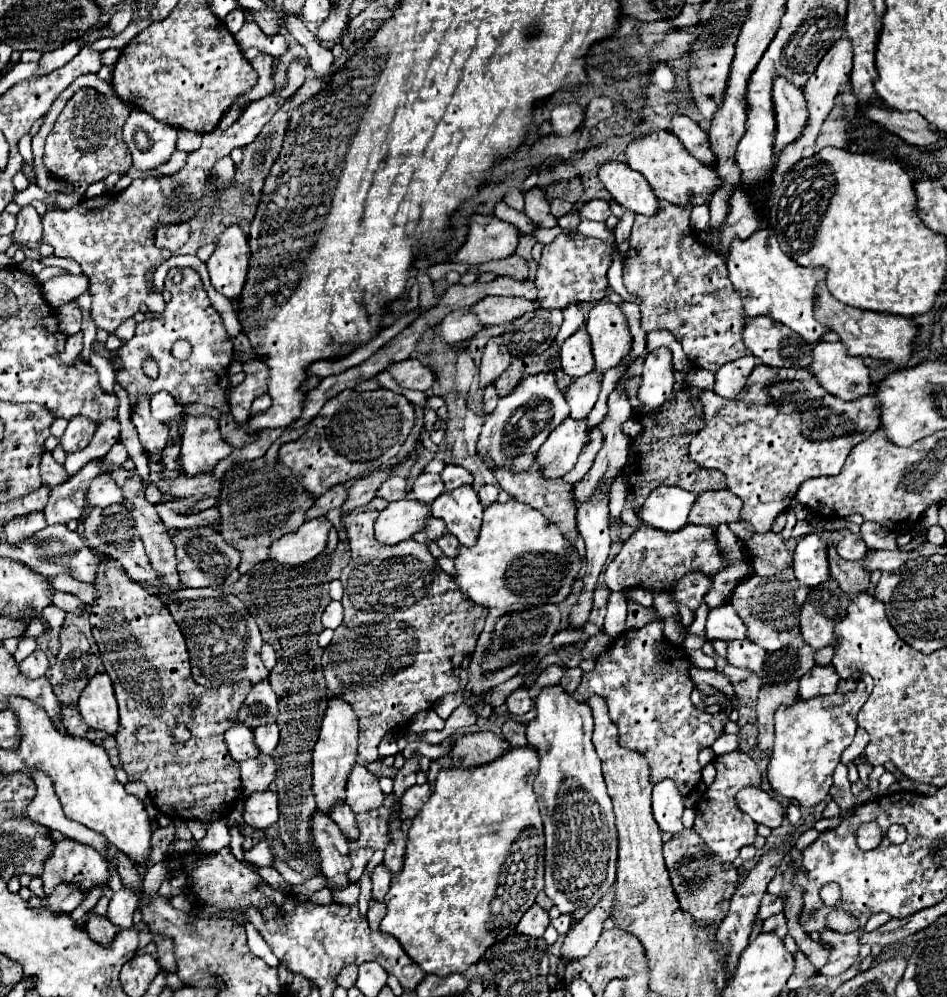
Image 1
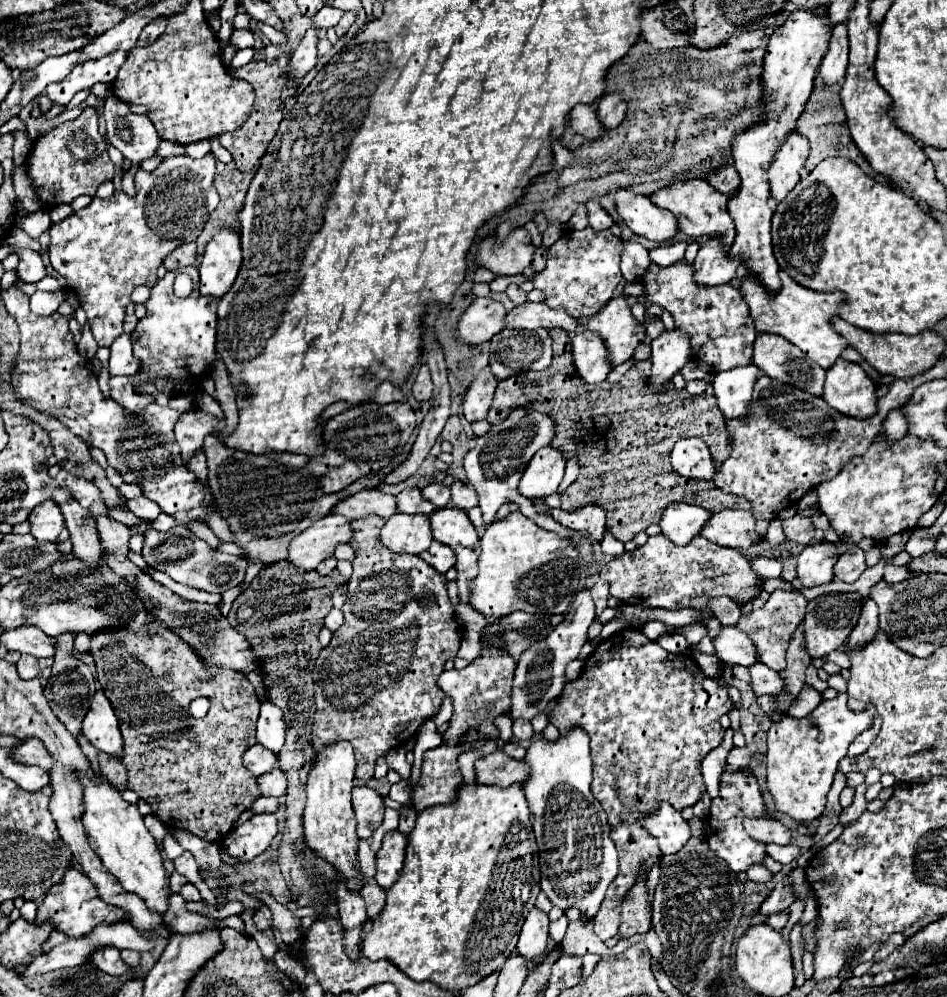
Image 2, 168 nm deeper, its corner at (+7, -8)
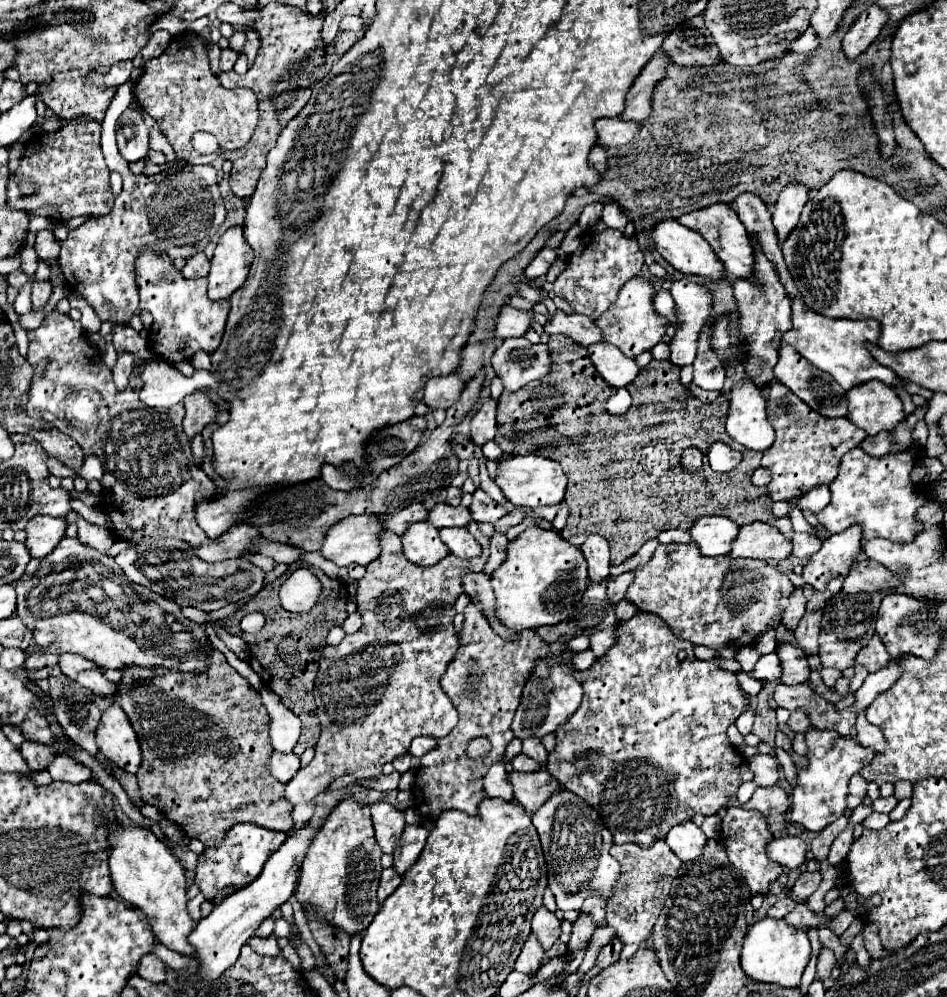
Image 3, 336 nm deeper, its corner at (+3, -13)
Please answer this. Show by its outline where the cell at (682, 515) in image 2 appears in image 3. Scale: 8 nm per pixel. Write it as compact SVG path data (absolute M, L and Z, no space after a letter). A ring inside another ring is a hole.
M701 517L689 529L693 541L699 545L701 553L707 557L727 555L731 551L731 543L737 537L739 525L727 517Z

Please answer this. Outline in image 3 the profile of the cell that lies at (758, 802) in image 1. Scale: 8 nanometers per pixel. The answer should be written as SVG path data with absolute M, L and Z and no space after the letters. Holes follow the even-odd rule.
M779 837L767 845L767 855L783 867L799 869L807 861L807 843L801 837Z

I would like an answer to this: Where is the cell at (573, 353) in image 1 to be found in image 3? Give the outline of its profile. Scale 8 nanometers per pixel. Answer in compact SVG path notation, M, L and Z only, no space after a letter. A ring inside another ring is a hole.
M595 343L587 347L589 357L593 365L597 367L599 375L613 387L627 387L637 375L639 375L639 365L635 359L629 359L625 353L621 353L617 347L611 343Z

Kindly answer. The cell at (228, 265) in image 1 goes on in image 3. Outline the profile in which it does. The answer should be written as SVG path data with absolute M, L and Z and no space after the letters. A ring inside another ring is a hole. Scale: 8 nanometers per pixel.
M243 227L227 229L211 259L211 273L209 273L209 297L211 299L229 299L233 291L237 291L253 263L253 249L243 237Z

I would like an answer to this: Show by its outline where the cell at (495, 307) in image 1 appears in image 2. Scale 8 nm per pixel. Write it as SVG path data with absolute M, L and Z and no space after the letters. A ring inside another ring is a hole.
M525 302L521 306L515 306L505 316L505 328L517 328L517 330L537 330L537 328L563 328L563 330L575 330L577 320L571 318L561 308L549 308L543 302Z

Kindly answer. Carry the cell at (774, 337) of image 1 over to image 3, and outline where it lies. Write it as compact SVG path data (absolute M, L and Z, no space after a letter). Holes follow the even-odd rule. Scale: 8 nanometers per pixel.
M789 343L781 345L779 363L775 365L775 379L785 387L789 387L801 401L805 401L817 413L827 417L847 417L847 411L849 411L847 399L845 399L847 391L841 385L833 383L833 379L825 375L825 371L813 367L805 357L801 357L793 347L789 347Z

